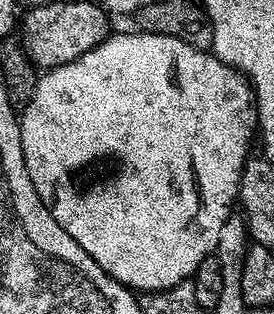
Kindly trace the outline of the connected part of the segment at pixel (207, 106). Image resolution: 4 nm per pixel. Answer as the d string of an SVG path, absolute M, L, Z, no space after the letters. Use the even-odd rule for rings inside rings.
M134 32L132 34L110 33L109 37L97 45L94 50L87 52L83 56L79 56L79 60L71 60L71 64L63 64L56 66L53 70L44 71L38 77L37 86L34 88L33 95L24 110L20 111L19 121L21 123L21 143L23 144L23 160L27 164L27 172L31 176L31 184L35 184L35 192L39 192L39 196L43 200L45 207L51 212L51 216L55 216L55 220L59 224L59 228L63 228L63 232L67 232L67 236L71 236L71 240L75 240L75 244L79 244L79 248L83 248L83 252L87 252L87 256L91 256L91 260L95 260L95 264L99 264L99 268L103 268L103 272L107 272L119 284L128 286L134 292L142 292L146 290L150 296L156 295L162 290L171 290L174 286L178 286L181 282L192 279L193 274L199 268L199 264L204 258L210 257L217 249L217 241L219 240L219 232L223 232L223 224L234 213L235 203L237 202L237 189L239 188L239 180L241 173L245 167L245 159L250 157L251 150L249 145L255 142L255 127L257 124L257 111L255 109L255 99L253 96L252 85L247 81L244 74L238 74L232 66L225 65L212 53L197 50L189 43L185 43L182 39L175 35L149 34L142 32Z

